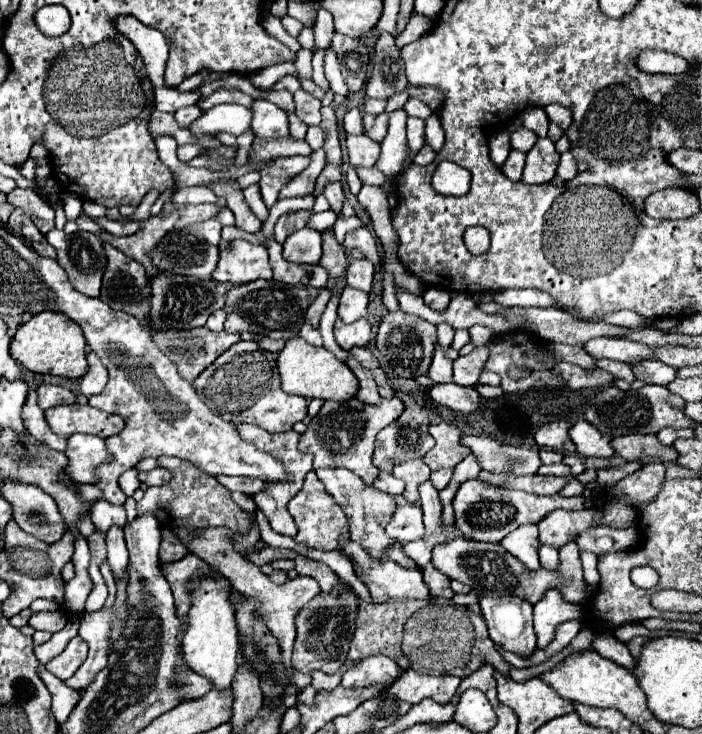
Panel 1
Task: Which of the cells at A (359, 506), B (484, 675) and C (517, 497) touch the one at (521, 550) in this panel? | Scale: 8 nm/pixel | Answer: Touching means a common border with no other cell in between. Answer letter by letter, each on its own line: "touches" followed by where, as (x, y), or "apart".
A: apart
B: apart
C: touches (517, 527)

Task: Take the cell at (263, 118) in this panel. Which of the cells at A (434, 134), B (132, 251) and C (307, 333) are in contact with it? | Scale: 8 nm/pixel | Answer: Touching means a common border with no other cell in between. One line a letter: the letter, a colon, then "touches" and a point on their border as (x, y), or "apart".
A: apart
B: apart
C: apart

